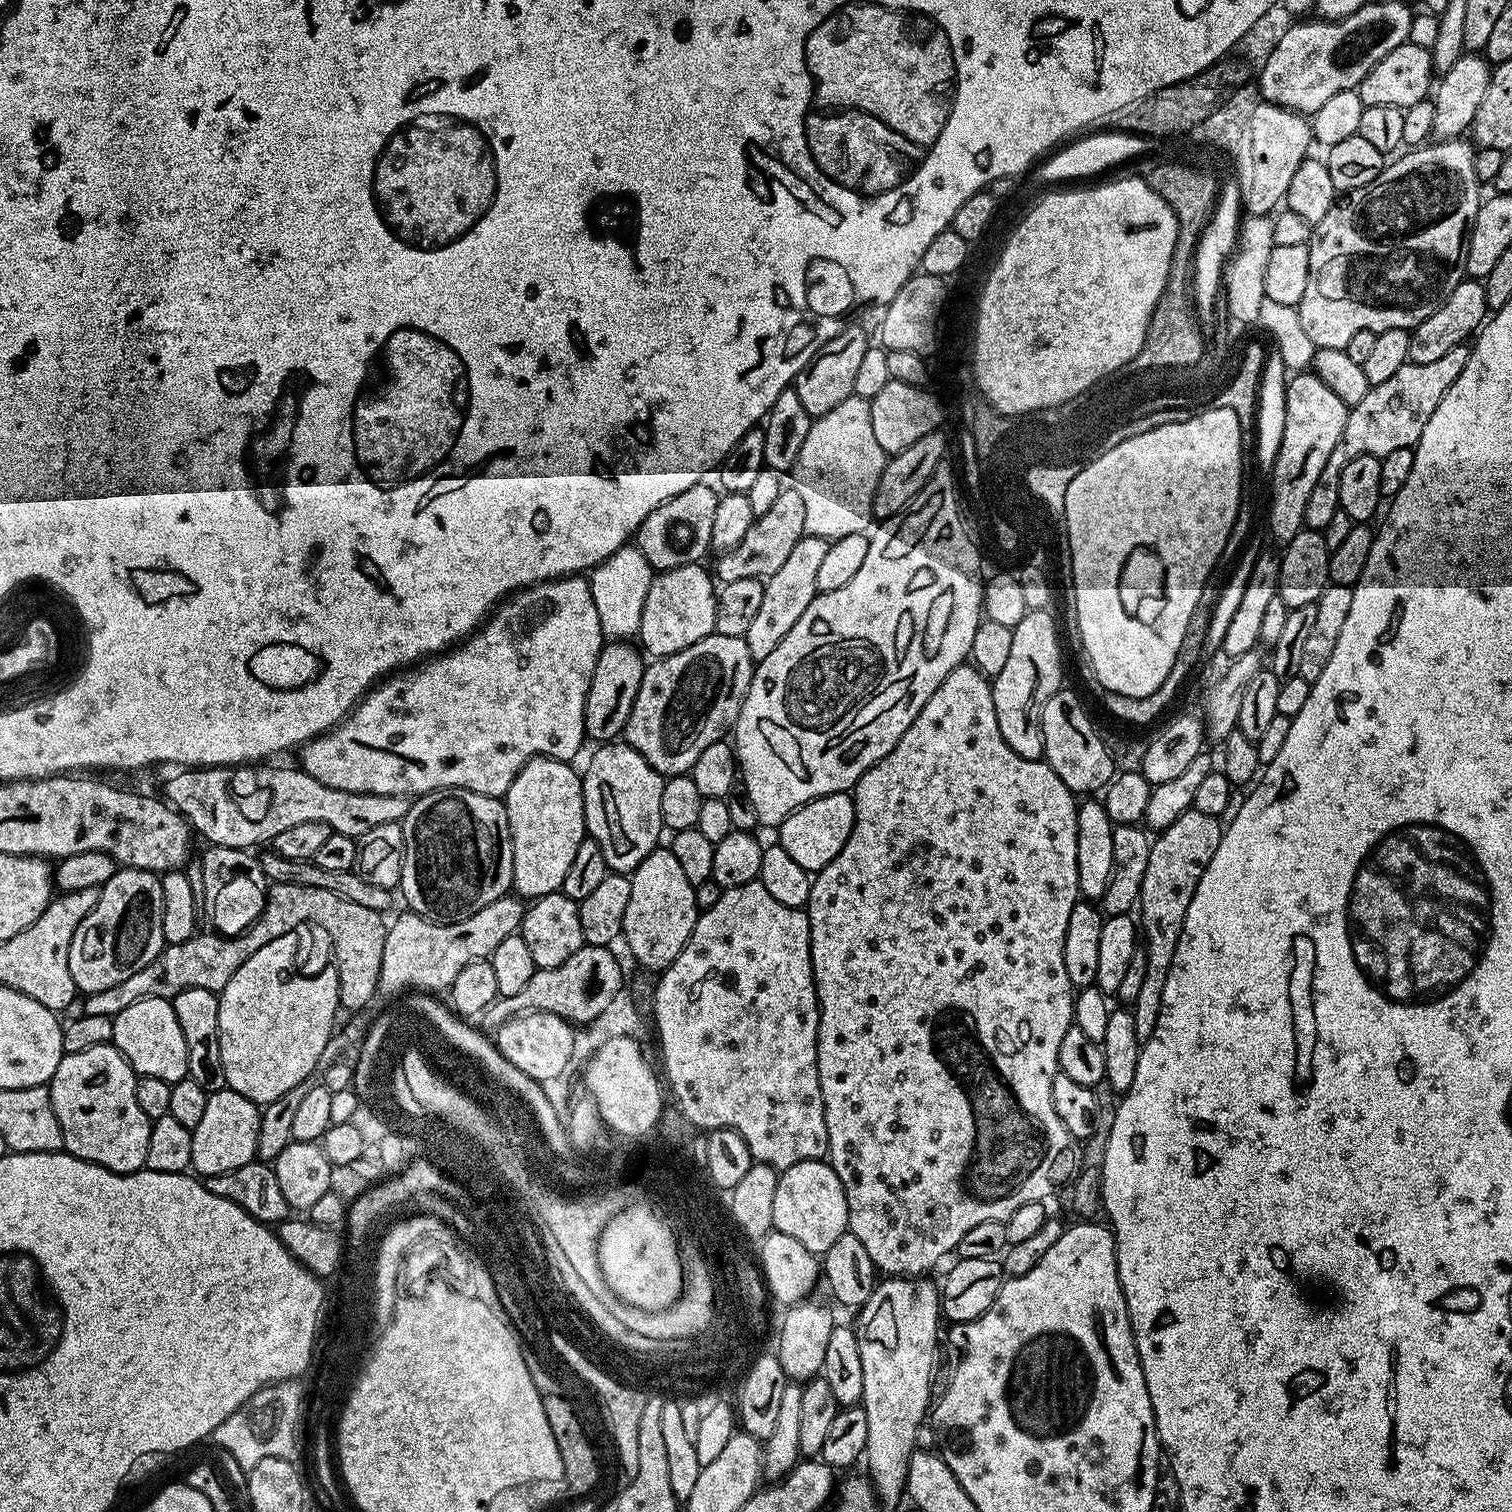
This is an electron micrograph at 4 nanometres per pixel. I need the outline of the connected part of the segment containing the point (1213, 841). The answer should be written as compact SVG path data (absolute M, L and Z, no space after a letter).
M1189 808L1160 836L1151 841L1152 849L1142 878L1142 890L1138 901L1138 924L1142 929L1142 950L1146 954L1146 974L1142 978L1142 990L1138 990L1136 1003L1130 1011L1134 1018L1136 1036L1150 1038L1148 1028L1154 1030L1162 1006L1162 989L1166 986L1166 974L1170 962L1174 962L1174 950L1186 922L1186 910L1190 910L1190 898L1198 890L1198 882L1218 850L1222 835L1221 821L1210 814L1202 814L1196 808Z

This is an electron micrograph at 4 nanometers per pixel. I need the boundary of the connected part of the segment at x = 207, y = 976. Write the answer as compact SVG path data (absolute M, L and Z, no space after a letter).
M273 883L267 889L264 912L249 925L247 931L238 936L225 936L215 930L207 930L208 932L200 930L186 942L165 944L154 958L154 962L142 966L138 974L130 974L126 982L118 982L118 986L110 986L110 990L87 993L83 997L82 1012L113 1017L126 1010L126 1006L134 1006L134 1002L139 1000L146 998L171 1000L173 996L182 994L182 990L191 988L201 988L219 994L226 986L226 982L234 978L234 970L238 970L238 966L242 966L242 962L246 962L250 954L262 950L266 942L274 942L274 938L299 929L299 924L306 923L315 914L316 904L333 903L333 900L332 893L321 892L310 886Z

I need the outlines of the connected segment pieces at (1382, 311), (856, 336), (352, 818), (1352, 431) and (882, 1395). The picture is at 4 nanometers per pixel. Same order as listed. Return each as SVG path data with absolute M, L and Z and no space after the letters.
M1464 138L1441 140L1429 143L1427 146L1413 147L1401 160L1396 160L1393 164L1391 161L1385 165L1374 182L1355 188L1339 202L1333 204L1332 209L1326 214L1326 218L1322 218L1322 222L1314 225L1315 236L1308 244L1310 274L1306 274L1306 290L1300 299L1298 311L1302 330L1306 330L1310 342L1314 342L1317 348L1344 349L1350 342L1350 338L1354 338L1354 334L1358 334L1358 330L1370 330L1378 333L1386 330L1416 328L1426 318L1430 318L1430 314L1434 314L1434 310L1440 307L1443 300L1457 288L1462 279L1462 257L1466 247L1466 233L1482 203L1482 195L1480 196L1482 182L1476 173L1476 154L1477 149Z
M852 324L841 332L836 332L828 341L819 345L818 351L812 357L812 363L799 372L794 381L794 387L798 398L802 398L802 406L806 406L808 415L815 418L834 410L838 402L842 402L847 396L854 393L854 378L858 375L858 366L862 363L862 354L870 346L868 336Z
M264 762L252 764L242 764L239 766L217 766L215 768L200 768L199 770L188 770L184 777L179 780L178 777L172 776L164 784L163 799L168 802L176 802L180 796L180 804L178 803L178 811L185 820L188 821L193 833L197 837L205 836L209 845L218 847L239 848L245 850L255 849L255 844L267 845L278 834L282 834L282 830L290 830L290 826L298 826L298 822L326 822L333 832L342 834L343 836L351 836L359 838L362 834L366 834L366 830L374 830L374 826L386 826L387 824L400 824L404 816L410 810L412 800L407 796L399 796L398 794L358 794L350 790L334 790L330 786L326 786L322 782L318 782L318 778L310 778L310 774L306 774L304 769L299 766L293 768L267 768L269 765Z
M1462 343L1454 346L1454 350L1442 354L1442 358L1434 362L1406 363L1402 366L1402 370L1386 378L1386 382L1371 385L1362 402L1349 407L1342 438L1338 446L1334 446L1330 458L1326 458L1326 466L1322 466L1322 474L1318 474L1318 482L1314 482L1310 498L1306 498L1305 529L1323 530L1329 525L1336 509L1339 509L1338 482L1342 470L1346 470L1346 462L1350 462L1355 456L1382 458L1390 454L1390 450L1415 449L1416 443L1422 438L1426 422L1430 422L1430 414L1434 414L1438 402L1442 402L1454 378L1462 374L1462 366L1466 366L1469 351L1469 345Z
M884 1278L857 1316L854 1331L862 1358L866 1472L881 1505L896 1508L906 1496L910 1458L917 1451L915 1434L918 1426L925 1423L933 1399L932 1363L936 1360L936 1335L942 1321L940 1292L928 1278Z

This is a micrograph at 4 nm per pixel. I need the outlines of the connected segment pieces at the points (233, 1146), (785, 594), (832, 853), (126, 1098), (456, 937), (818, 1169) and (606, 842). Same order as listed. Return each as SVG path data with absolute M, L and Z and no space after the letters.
M233 1088L213 1092L206 1102L206 1110L198 1126L192 1129L192 1166L197 1177L207 1178L238 1170L256 1160L258 1126L261 1109L250 1098L238 1094Z
M804 535L790 550L790 558L777 570L774 575L767 577L762 594L762 606L758 606L758 614L754 614L754 622L744 631L744 641L746 646L750 646L750 654L753 661L759 662L766 658L766 654L774 651L774 646L790 634L794 622L806 614L806 606L818 593L816 591L816 579L818 578L818 569L822 567L822 561L826 558L826 550L829 541L823 536Z
M848 792L826 794L790 812L780 824L778 842L802 870L815 874L838 858L842 846L846 846L846 838L850 838L855 817L856 801Z
M113 1043L102 1046L90 1046L90 1050L78 1050L65 1054L58 1062L50 1081L54 1114L60 1123L63 1151L89 1164L108 1168L111 1172L127 1174L139 1172L146 1165L146 1150L150 1150L150 1130L152 1121L138 1106L136 1097L136 1071L128 1064L125 1056Z
M514 894L500 896L489 906L484 906L474 915L462 920L439 922L429 917L420 916L411 910L404 910L394 922L389 923L386 936L386 945L383 947L382 970L379 971L379 984L377 989L381 995L396 994L406 986L411 990L422 992L447 991L453 984L460 970L476 959L489 957L497 948L499 942L513 935L520 926L526 911L525 903Z
M823 1159L803 1160L779 1173L774 1190L773 1229L798 1238L806 1250L822 1254L848 1231L848 1199L831 1163Z
M604 742L594 751L590 766L582 775L584 782L584 826L587 835L602 846L609 869L616 874L630 874L661 843L660 811L662 810L662 786L665 777L638 754L627 742Z

